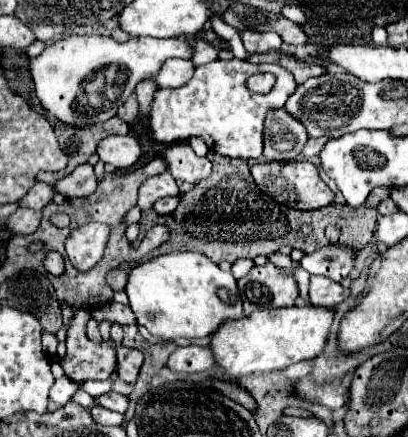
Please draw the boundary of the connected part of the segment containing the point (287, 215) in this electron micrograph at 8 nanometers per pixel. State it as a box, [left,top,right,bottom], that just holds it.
[138,151,390,263]

